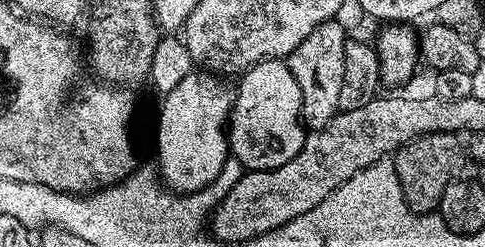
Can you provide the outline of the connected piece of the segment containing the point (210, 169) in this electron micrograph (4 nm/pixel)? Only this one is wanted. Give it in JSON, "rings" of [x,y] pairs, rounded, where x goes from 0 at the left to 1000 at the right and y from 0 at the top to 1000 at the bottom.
{"rings":[[[402,279],[377,312],[367,344],[338,381],[336,425],[324,498],[324,696],[332,733],[367,785],[414,773],[425,749],[449,725],[460,668],[472,640],[470,559],[464,534],[468,486],[487,401],[482,340],[462,308],[419,279]]]}

